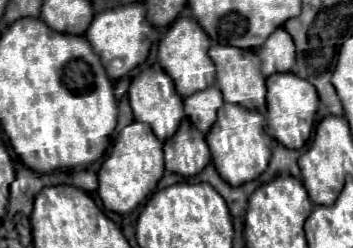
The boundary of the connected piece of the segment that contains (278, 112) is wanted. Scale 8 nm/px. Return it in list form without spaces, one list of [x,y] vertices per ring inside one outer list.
[[[272,74],[266,78],[266,113],[265,119],[268,120],[268,134],[272,138],[276,138],[282,146],[290,148],[290,150],[300,150],[314,128],[314,118],[316,118],[316,110],[318,110],[318,94],[316,88],[298,78],[296,74]]]

